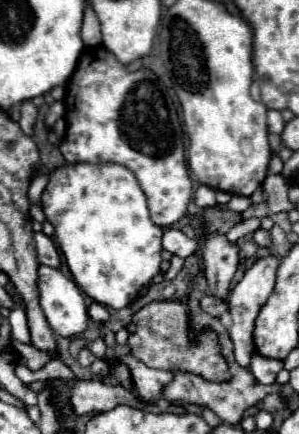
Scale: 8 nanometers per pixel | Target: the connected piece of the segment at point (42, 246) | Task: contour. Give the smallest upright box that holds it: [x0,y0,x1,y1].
[36,233,60,267]

